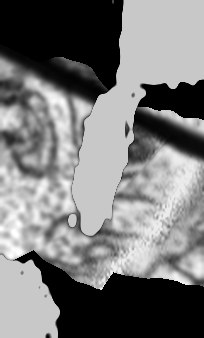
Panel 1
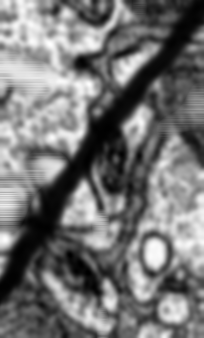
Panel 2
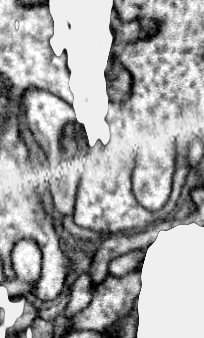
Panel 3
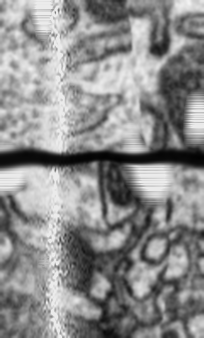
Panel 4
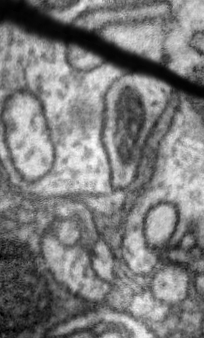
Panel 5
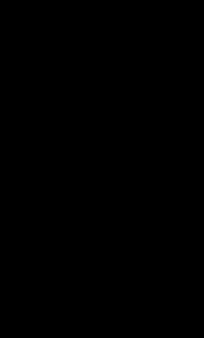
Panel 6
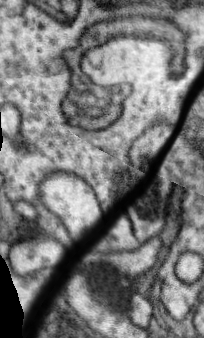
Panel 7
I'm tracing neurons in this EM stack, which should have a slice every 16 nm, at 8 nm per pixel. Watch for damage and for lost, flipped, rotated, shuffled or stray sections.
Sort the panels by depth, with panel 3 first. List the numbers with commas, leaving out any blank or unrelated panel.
3, 1, 5, 2, 7, 4

